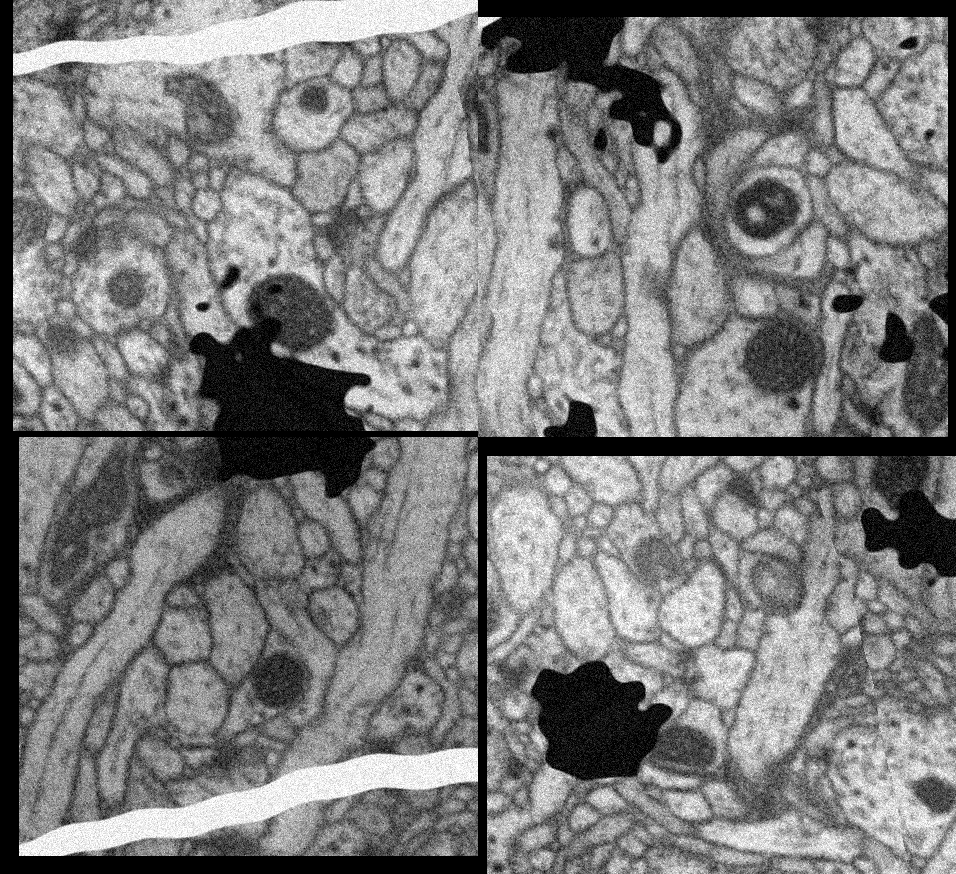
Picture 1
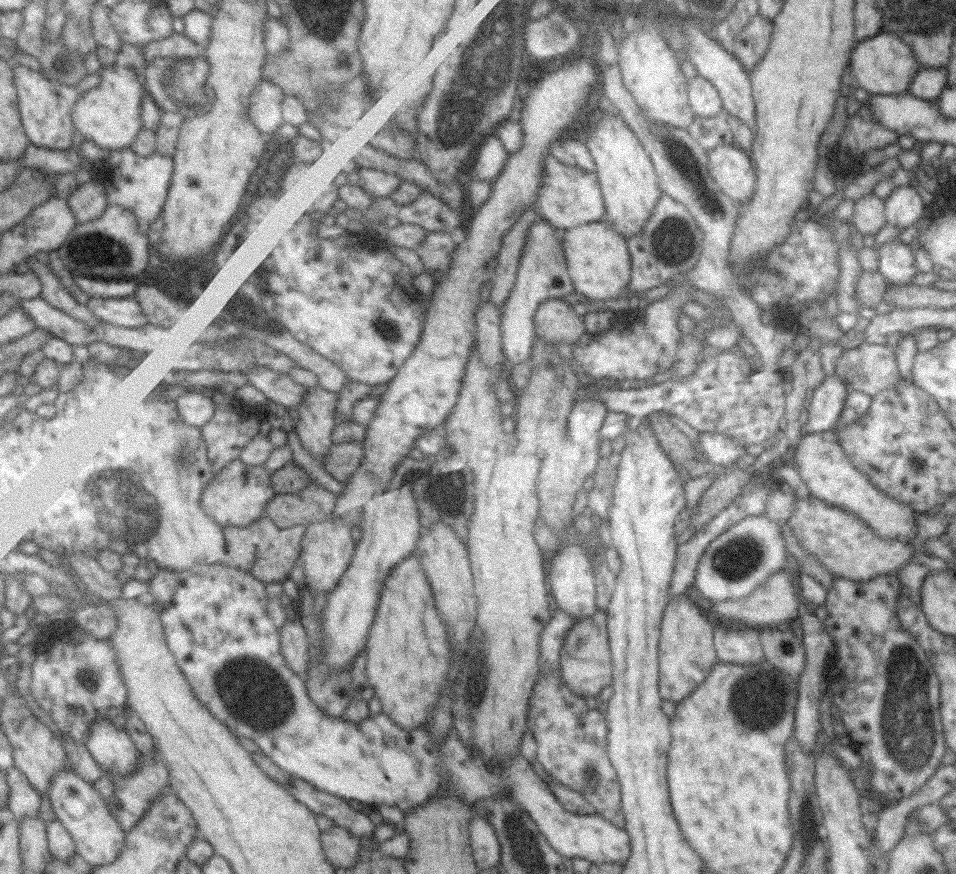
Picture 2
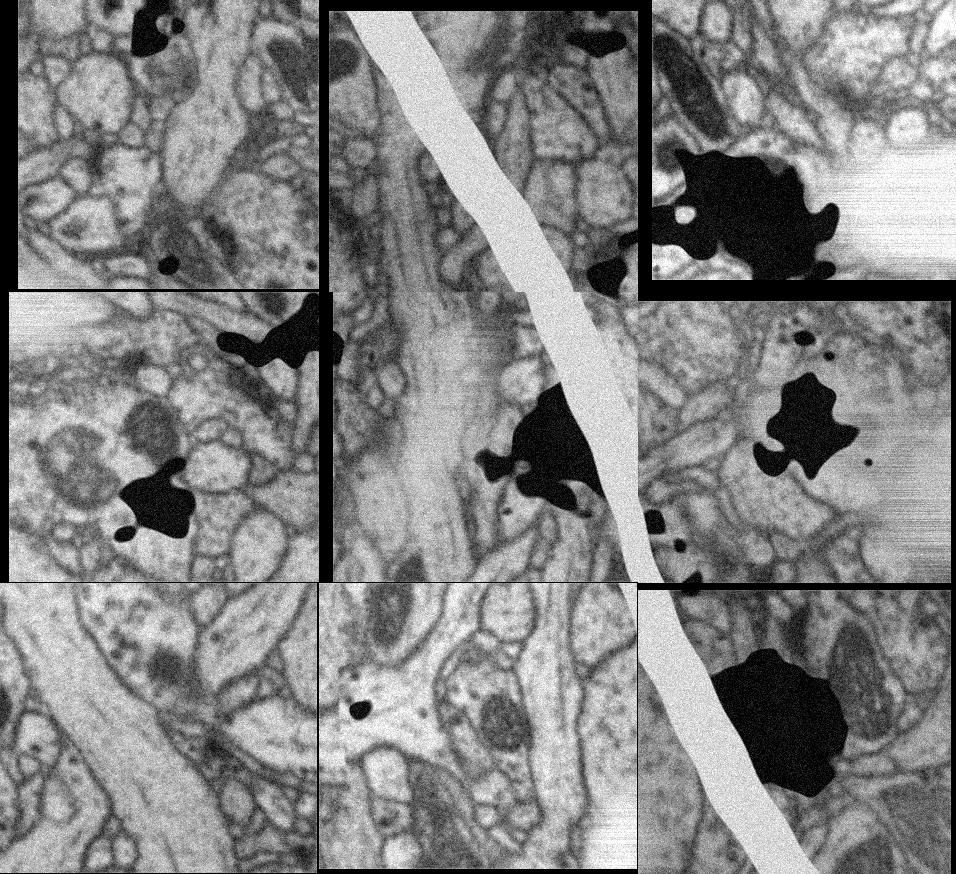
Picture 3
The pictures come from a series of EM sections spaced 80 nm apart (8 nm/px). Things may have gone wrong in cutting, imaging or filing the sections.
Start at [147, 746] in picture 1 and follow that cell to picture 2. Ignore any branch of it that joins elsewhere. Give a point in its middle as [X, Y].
[555, 323]

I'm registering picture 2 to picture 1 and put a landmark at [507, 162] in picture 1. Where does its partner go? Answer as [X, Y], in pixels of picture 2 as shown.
[485, 531]

